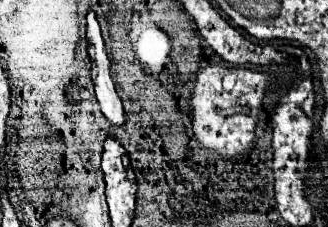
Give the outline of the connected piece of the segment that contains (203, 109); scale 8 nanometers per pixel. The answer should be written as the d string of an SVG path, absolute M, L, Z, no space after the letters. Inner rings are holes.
M207 65L197 73L195 93L191 99L191 115L193 115L193 129L195 137L201 145L213 147L213 151L231 157L239 155L243 151L251 149L251 135L255 135L255 123L259 117L259 111L263 107L263 97L267 91L269 75L251 71L245 67L219 67L219 65ZM233 73L237 75L235 89L231 93L225 93L221 81L223 75Z

